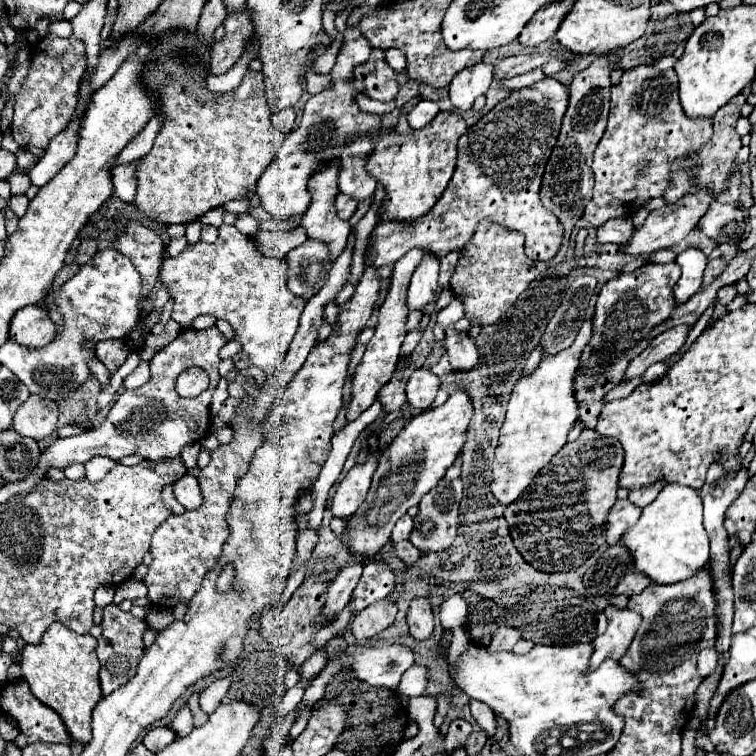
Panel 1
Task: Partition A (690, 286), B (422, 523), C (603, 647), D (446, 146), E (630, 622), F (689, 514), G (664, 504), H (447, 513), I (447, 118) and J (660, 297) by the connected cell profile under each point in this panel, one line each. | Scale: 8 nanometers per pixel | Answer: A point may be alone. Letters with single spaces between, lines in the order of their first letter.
A
B H
C E
D I
F G
J

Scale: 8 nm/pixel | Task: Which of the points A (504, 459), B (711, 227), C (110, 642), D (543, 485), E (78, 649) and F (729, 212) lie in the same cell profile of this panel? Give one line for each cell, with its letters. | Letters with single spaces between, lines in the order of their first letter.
A
B F
C
D
E

